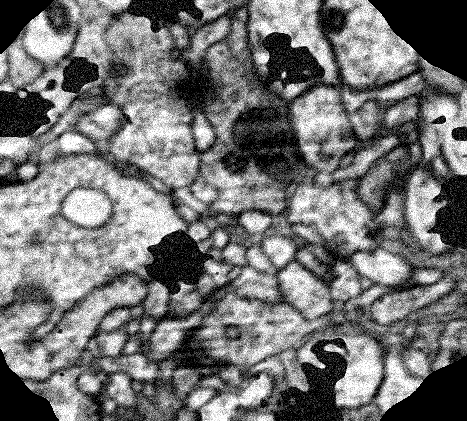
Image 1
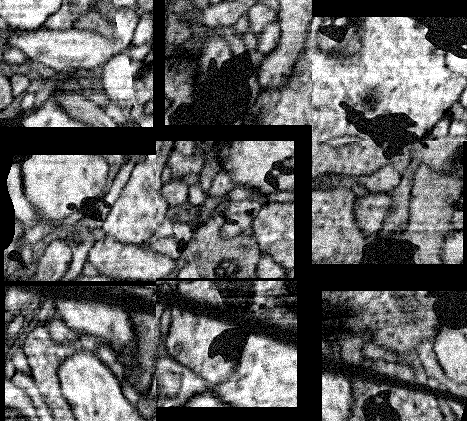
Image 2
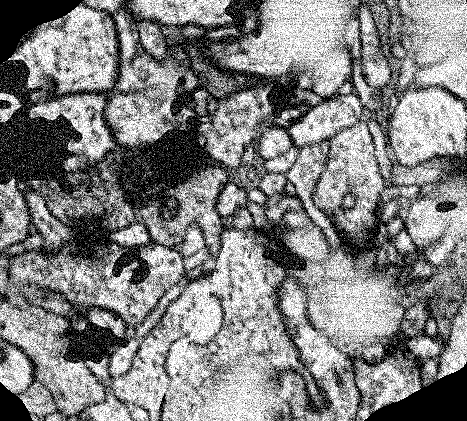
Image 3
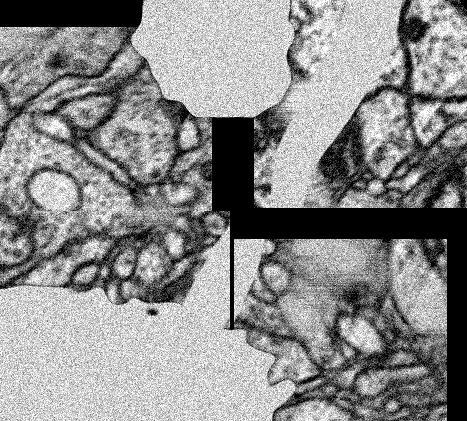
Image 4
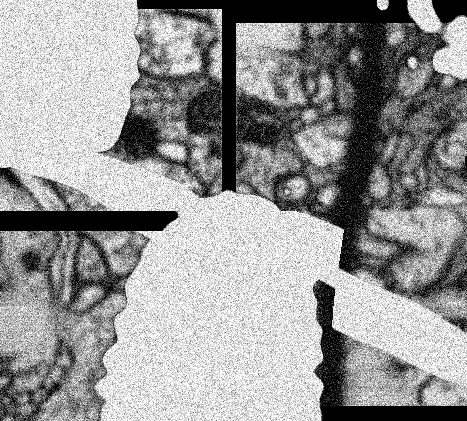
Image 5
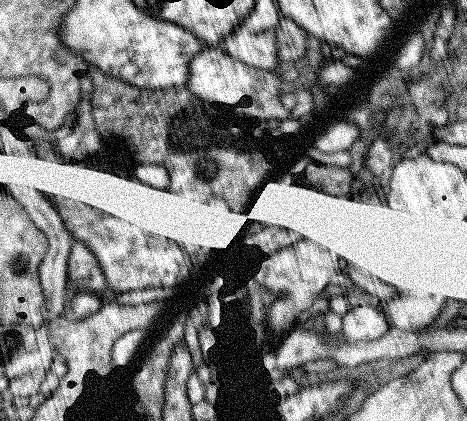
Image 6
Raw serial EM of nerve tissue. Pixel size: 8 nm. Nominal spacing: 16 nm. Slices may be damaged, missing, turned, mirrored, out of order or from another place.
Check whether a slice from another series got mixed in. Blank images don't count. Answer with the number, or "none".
none

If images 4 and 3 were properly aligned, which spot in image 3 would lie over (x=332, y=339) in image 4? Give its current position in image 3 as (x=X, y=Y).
(x=333, y=103)

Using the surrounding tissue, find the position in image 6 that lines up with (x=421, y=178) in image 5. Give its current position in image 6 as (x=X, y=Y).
(x=451, y=113)

